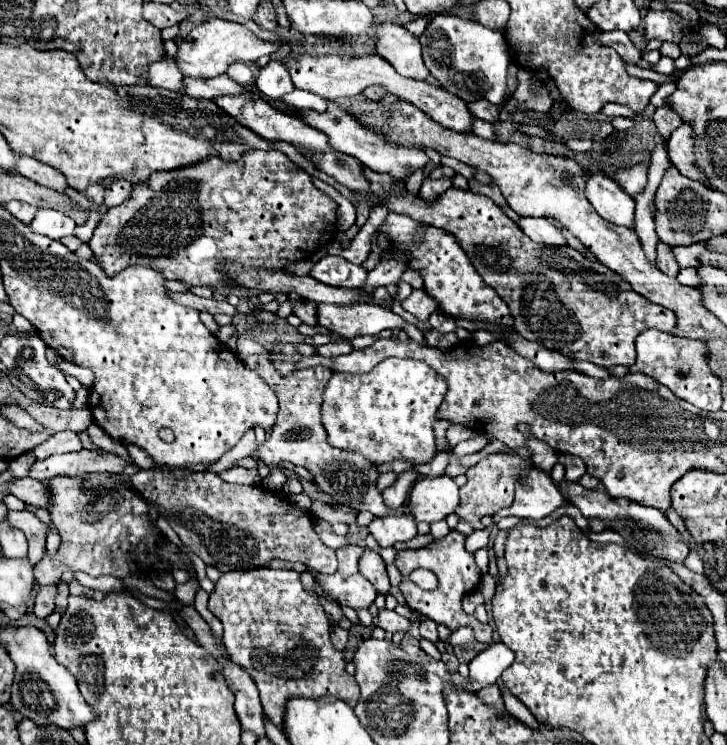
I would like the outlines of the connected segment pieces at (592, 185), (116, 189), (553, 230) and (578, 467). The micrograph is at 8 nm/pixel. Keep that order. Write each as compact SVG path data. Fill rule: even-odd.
M584 171L586 197L598 215L610 223L632 227L634 225L634 199L606 173Z
M118 179L118 181L114 181L114 183L108 185L104 203L108 203L110 207L112 205L120 205L120 203L124 203L130 197L130 193L132 193L132 185L128 181L120 181Z
M520 217L518 227L532 239L544 245L566 245L566 239L558 227L554 227L548 219L540 217Z
M562 453L560 457L560 463L564 463L566 467L566 475L564 475L564 481L570 481L570 483L578 483L580 477L586 473L586 465L580 457L576 455L568 455L568 453Z

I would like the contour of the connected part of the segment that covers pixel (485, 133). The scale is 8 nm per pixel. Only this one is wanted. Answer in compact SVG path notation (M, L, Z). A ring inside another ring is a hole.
M474 117L472 131L475 135L478 135L486 140L497 141L493 126L479 118Z

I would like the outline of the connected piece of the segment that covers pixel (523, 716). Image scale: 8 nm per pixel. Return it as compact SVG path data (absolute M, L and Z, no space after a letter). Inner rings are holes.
M502 687L502 699L504 699L504 705L510 711L510 715L514 715L516 719L524 721L528 727L536 727L538 725L538 721L532 717L532 713L506 687Z

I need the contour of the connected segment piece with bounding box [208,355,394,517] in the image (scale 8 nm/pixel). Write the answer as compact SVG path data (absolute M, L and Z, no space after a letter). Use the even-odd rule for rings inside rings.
M262 355L246 357L244 365L248 369L256 371L262 377L262 381L276 393L276 397L280 401L278 419L270 431L270 439L264 441L264 445L256 445L253 429L250 429L240 439L240 443L236 447L232 447L230 451L226 451L220 461L212 463L208 467L208 471L220 473L224 469L230 469L234 461L238 461L242 457L250 457L258 449L262 463L266 463L268 467L272 467L274 463L282 463L282 461L290 461L294 465L306 467L314 477L314 485L320 491L324 491L326 495L334 497L340 505L348 505L358 511L370 511L374 517L392 515L394 511L384 505L382 495L376 489L376 481L380 475L378 465L364 459L362 455L358 455L354 451L338 449L328 443L328 435L326 435L326 429L320 419L320 405L322 405L324 387L330 381L332 371L326 367L310 367L310 369L300 369L290 377L280 377L278 371L274 369L274 365ZM354 505L362 505L362 507L354 507Z

